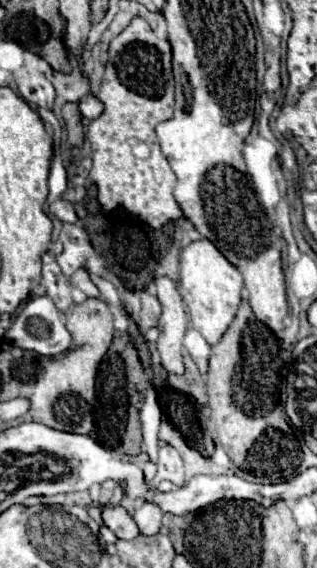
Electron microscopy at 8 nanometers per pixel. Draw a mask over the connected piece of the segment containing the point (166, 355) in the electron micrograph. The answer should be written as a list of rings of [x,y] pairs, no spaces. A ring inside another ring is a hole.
[[[157,277],[157,297],[163,305],[163,315],[159,319],[159,339],[157,339],[157,351],[161,355],[161,365],[175,375],[183,375],[183,337],[187,333],[187,313],[181,301],[181,295],[177,293],[175,283],[169,277]]]

